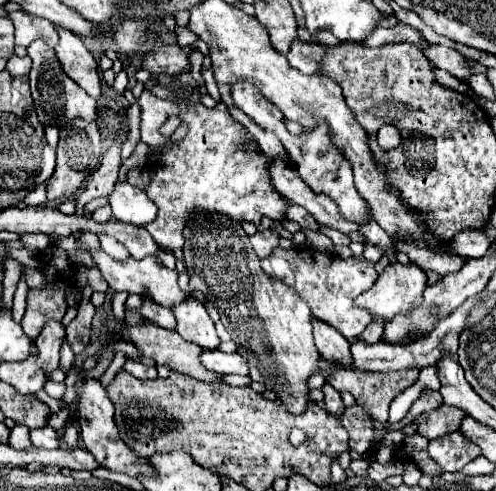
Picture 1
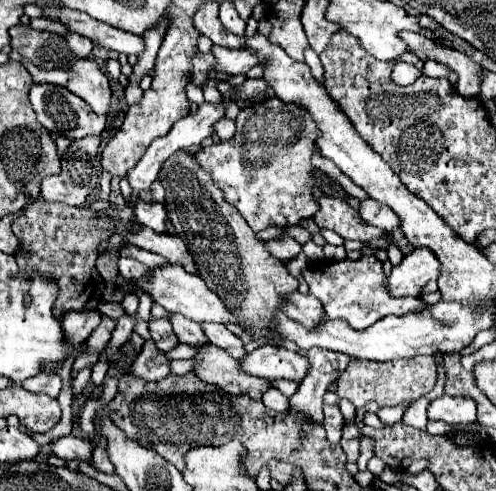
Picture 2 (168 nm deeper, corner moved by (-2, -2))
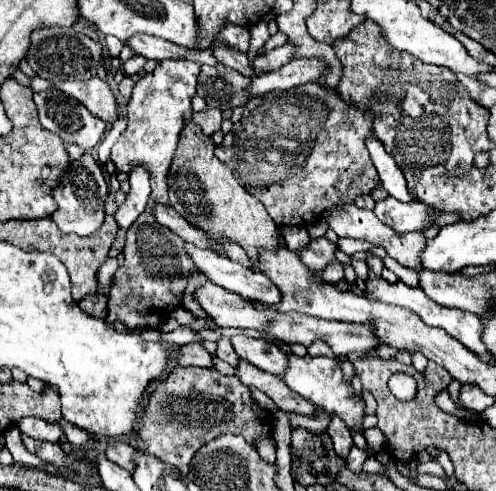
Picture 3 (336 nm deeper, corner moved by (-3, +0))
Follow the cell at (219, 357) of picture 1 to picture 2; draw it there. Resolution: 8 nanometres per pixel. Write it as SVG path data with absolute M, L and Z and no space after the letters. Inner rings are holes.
M260 345L240 361L242 371L262 379L302 381L308 369L306 357L276 345Z

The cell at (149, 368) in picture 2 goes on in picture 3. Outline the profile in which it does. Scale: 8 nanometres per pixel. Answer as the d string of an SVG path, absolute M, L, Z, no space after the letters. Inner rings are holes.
M191 343L191 345L183 345L181 347L181 365L197 365L197 367L213 367L213 357L201 343Z

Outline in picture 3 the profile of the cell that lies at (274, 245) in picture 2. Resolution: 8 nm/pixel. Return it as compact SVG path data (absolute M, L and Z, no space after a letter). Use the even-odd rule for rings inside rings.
M321 237L321 239L313 239L307 249L299 251L299 255L311 269L323 271L327 265L335 261L335 251L337 251L337 245L331 243L327 237Z

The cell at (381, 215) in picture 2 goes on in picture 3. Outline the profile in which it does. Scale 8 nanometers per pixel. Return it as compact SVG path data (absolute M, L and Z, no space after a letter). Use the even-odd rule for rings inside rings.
M387 197L387 199L379 201L373 211L385 225L395 229L397 233L407 233L407 231L421 233L421 231L429 229L439 217L439 211L435 211L433 207L429 207L421 201L401 203L395 197Z

